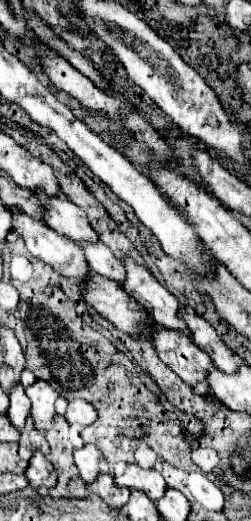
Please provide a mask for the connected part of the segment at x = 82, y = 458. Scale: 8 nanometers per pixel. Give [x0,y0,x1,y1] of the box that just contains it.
[74,444,104,484]

